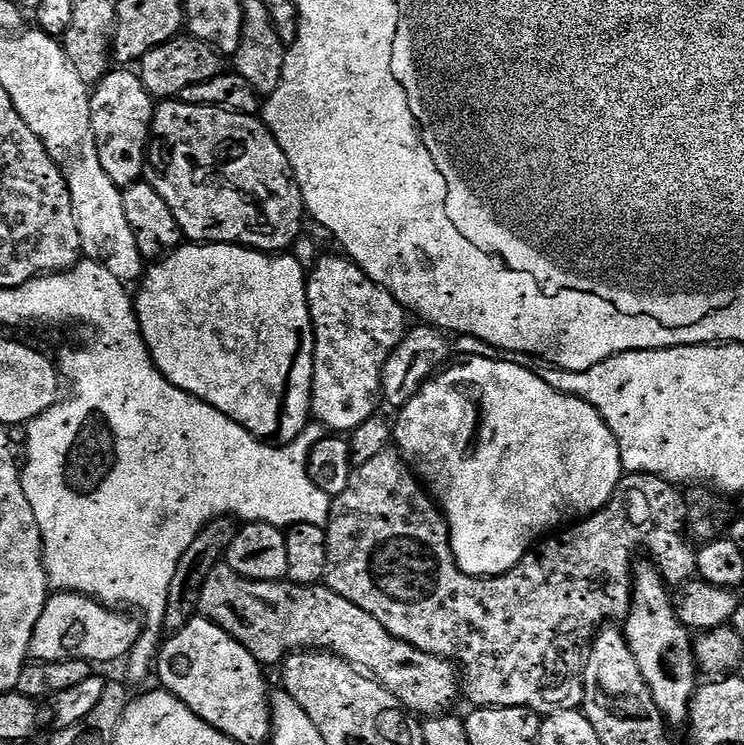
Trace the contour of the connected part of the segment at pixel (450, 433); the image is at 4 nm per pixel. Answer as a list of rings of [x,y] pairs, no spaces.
[[[469,356],[459,361],[461,364],[453,363],[451,366],[445,367],[436,373],[432,379],[427,380],[420,387],[418,394],[414,394],[414,398],[410,398],[410,402],[406,402],[406,406],[399,409],[397,420],[394,420],[394,444],[398,449],[404,461],[408,463],[409,468],[416,473],[417,477],[426,485],[427,491],[434,497],[439,509],[444,514],[444,519],[448,522],[448,533],[452,539],[452,553],[458,562],[458,566],[466,574],[471,576],[502,576],[510,571],[514,566],[518,566],[518,562],[524,556],[528,555],[530,549],[541,538],[547,537],[549,534],[555,533],[557,530],[563,529],[565,526],[571,525],[573,522],[579,521],[585,516],[591,516],[594,512],[599,512],[601,508],[607,508],[610,498],[619,488],[622,477],[625,475],[624,462],[620,457],[620,446],[616,441],[616,436],[610,430],[610,426],[598,414],[598,410],[594,406],[590,406],[584,400],[580,400],[576,396],[568,396],[565,392],[554,390],[554,386],[550,386],[546,382],[542,382],[542,378],[538,378],[538,374],[534,374],[530,370],[526,370],[522,366],[514,366],[514,362],[498,362],[490,358],[482,358],[481,356]]]

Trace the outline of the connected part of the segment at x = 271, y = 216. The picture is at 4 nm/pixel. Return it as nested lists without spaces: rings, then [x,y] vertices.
[[[173,98],[155,105],[150,132],[155,139],[157,136],[164,143],[164,148],[168,151],[168,169],[165,170],[164,176],[155,177],[151,183],[154,190],[158,190],[162,198],[166,198],[166,206],[174,210],[174,218],[178,218],[180,231],[189,241],[198,244],[239,244],[241,248],[251,248],[254,252],[284,254],[302,235],[300,227],[303,226],[304,220],[306,221],[306,209],[300,193],[300,183],[297,182],[296,175],[292,172],[287,154],[282,150],[282,146],[278,146],[274,134],[266,127],[259,115],[247,116],[237,112],[228,112],[225,108],[212,108],[208,104],[185,104],[183,100]]]

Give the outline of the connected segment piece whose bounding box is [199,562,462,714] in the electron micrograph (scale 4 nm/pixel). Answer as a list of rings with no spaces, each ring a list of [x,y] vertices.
[[[227,562],[217,564],[214,570],[210,570],[210,578],[206,578],[206,582],[202,586],[202,594],[200,595],[200,611],[199,615],[203,619],[210,621],[211,624],[216,624],[226,634],[230,634],[236,639],[241,646],[250,653],[255,660],[260,661],[261,665],[269,666],[268,664],[279,665],[285,658],[301,651],[301,650],[330,650],[333,656],[339,656],[340,659],[348,661],[349,664],[363,670],[365,673],[371,674],[375,679],[379,680],[380,685],[386,690],[390,690],[396,695],[409,713],[421,714],[420,712],[428,712],[424,714],[440,714],[448,708],[456,700],[456,695],[459,697],[462,692],[462,680],[458,675],[458,668],[451,659],[428,654],[414,646],[402,642],[398,638],[394,638],[394,634],[390,634],[390,630],[386,630],[386,626],[382,626],[382,622],[378,622],[378,618],[374,618],[370,614],[366,614],[366,610],[362,610],[358,606],[354,606],[354,602],[346,602],[346,598],[342,598],[334,590],[330,590],[323,583],[319,584],[293,584],[284,580],[247,580],[228,565]]]

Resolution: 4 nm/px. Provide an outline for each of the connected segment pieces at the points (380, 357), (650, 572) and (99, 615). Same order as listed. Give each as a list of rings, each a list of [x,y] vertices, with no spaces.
[[[321,255],[307,273],[308,309],[314,334],[314,370],[312,371],[311,415],[332,434],[351,434],[362,422],[377,415],[382,404],[384,367],[404,340],[410,324],[404,321],[406,309],[382,286],[378,286],[347,255]]]
[[[648,558],[637,559],[632,570],[632,608],[623,621],[622,631],[665,721],[672,726],[684,726],[698,687],[698,665],[693,633],[676,617],[674,596],[668,591],[669,585],[655,563]]]
[[[56,592],[49,595],[46,606],[42,610],[42,618],[38,618],[38,626],[34,626],[28,655],[33,661],[86,660],[93,666],[112,664],[115,660],[123,661],[131,653],[132,647],[138,642],[141,631],[141,621],[127,611],[101,604],[93,596],[84,596],[80,592]]]

